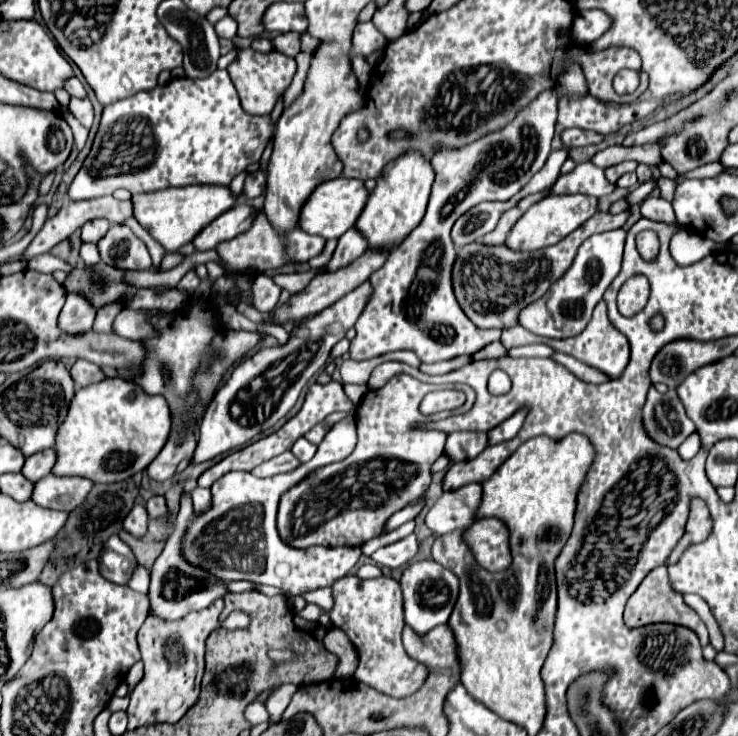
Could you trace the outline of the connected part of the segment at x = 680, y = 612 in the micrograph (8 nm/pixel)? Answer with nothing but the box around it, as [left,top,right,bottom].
[625,567,709,647]

